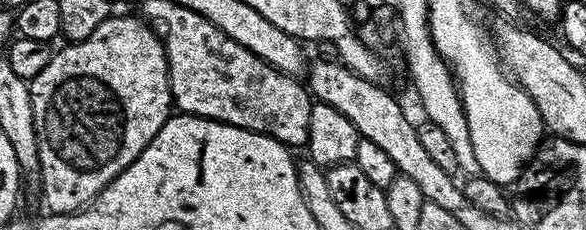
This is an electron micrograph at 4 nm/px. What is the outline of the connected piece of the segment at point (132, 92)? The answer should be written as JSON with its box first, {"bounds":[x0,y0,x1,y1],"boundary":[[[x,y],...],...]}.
{"bounds":[28,16,172,214],"boundary":[[[110,16],[88,39],[63,44],[63,49],[51,56],[48,67],[28,83],[39,147],[37,176],[42,179],[42,201],[51,214],[77,213],[89,205],[109,181],[142,154],[172,115],[166,46],[139,17]]]}

